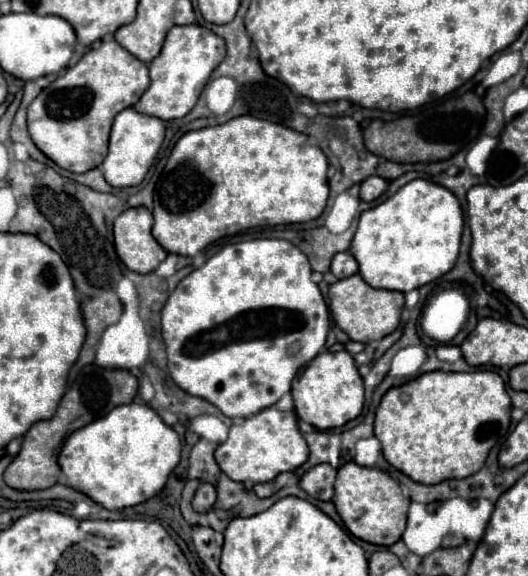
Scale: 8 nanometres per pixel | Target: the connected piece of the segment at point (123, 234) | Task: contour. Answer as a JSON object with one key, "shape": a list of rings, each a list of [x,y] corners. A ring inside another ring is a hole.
{"shape":[[[145,207],[123,211],[113,223],[115,251],[119,259],[135,273],[151,273],[165,261],[167,251],[151,235],[153,215]]]}

